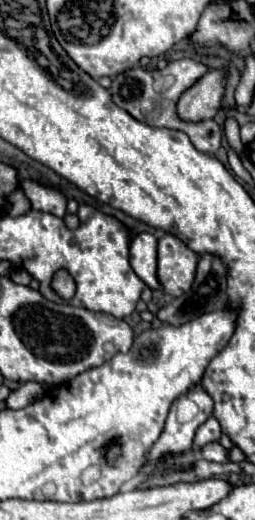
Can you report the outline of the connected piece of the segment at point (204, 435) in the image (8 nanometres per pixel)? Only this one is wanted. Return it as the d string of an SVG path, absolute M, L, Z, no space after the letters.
M207 418L195 432L195 440L193 440L193 448L191 452L197 452L201 446L209 444L209 442L217 442L221 436L221 426L215 418Z

